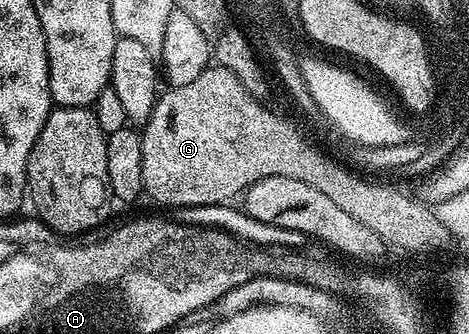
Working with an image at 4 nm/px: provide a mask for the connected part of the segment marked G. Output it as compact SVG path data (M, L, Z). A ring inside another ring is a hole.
M207 67L199 78L187 82L187 86L169 88L157 98L153 113L140 129L143 146L143 192L157 204L174 204L177 208L193 208L196 204L221 204L232 196L240 197L245 189L263 178L295 178L295 182L307 182L322 194L327 194L339 210L351 214L363 226L379 234L387 246L393 244L405 252L425 252L428 248L445 248L451 243L449 232L439 222L436 211L420 199L408 196L389 184L376 184L364 180L365 176L350 170L332 155L322 153L308 139L298 139L290 127L274 119L269 110L257 107L249 99L248 90L231 74L231 70L218 71Z

